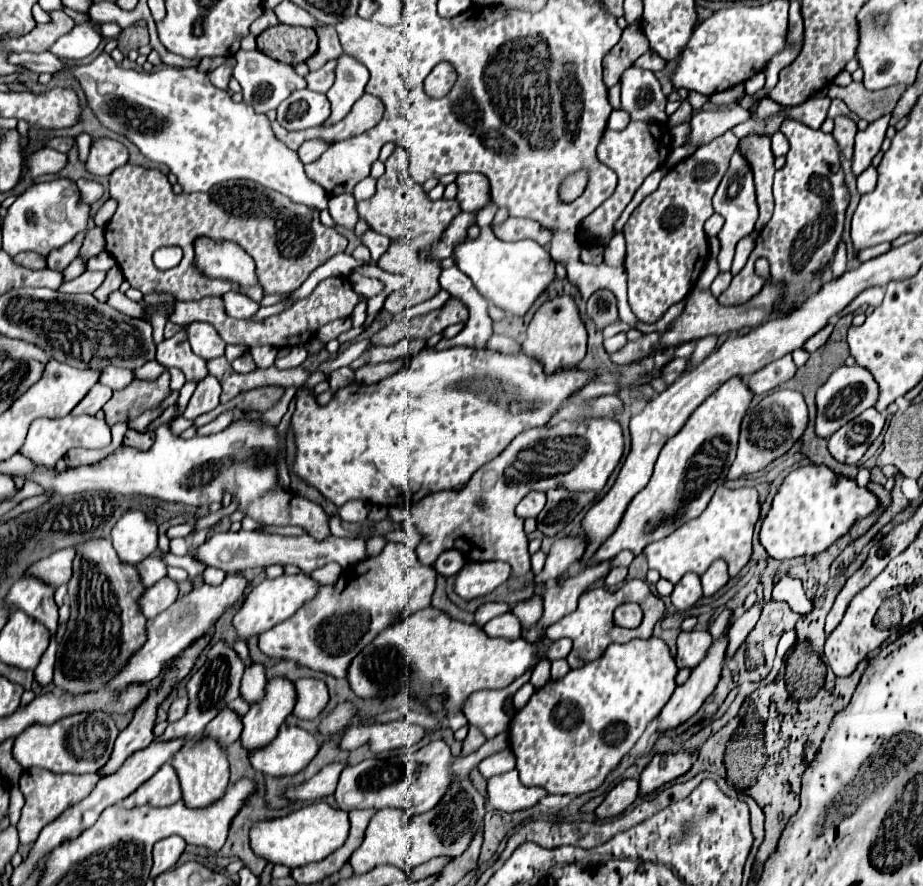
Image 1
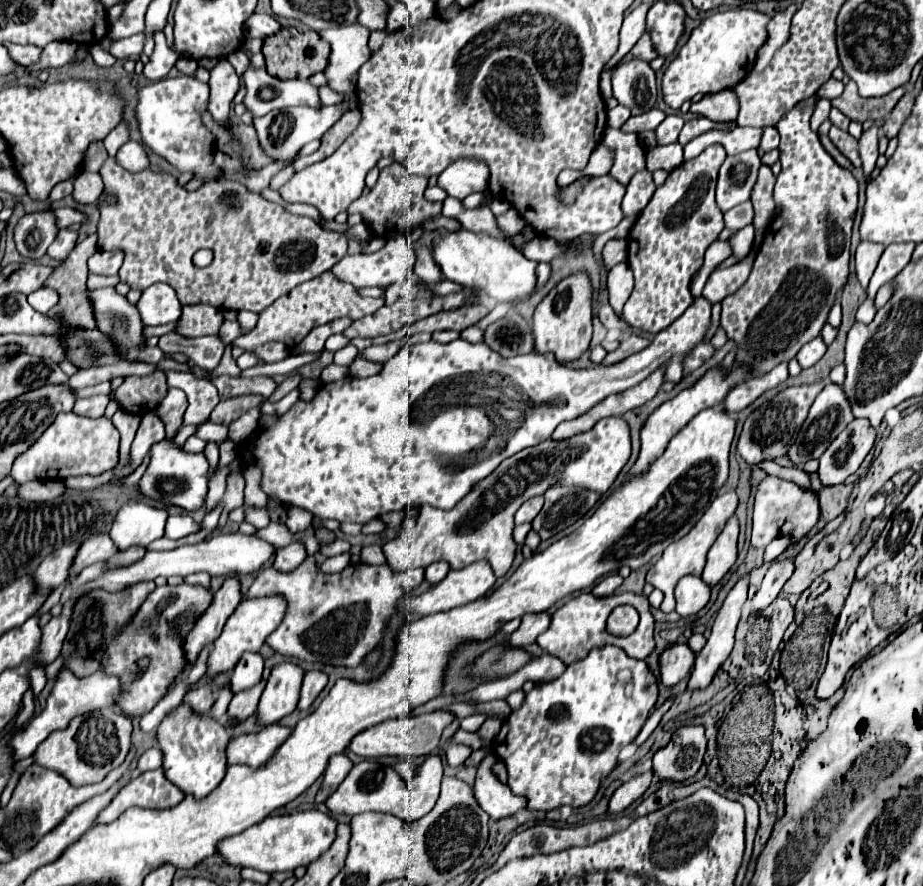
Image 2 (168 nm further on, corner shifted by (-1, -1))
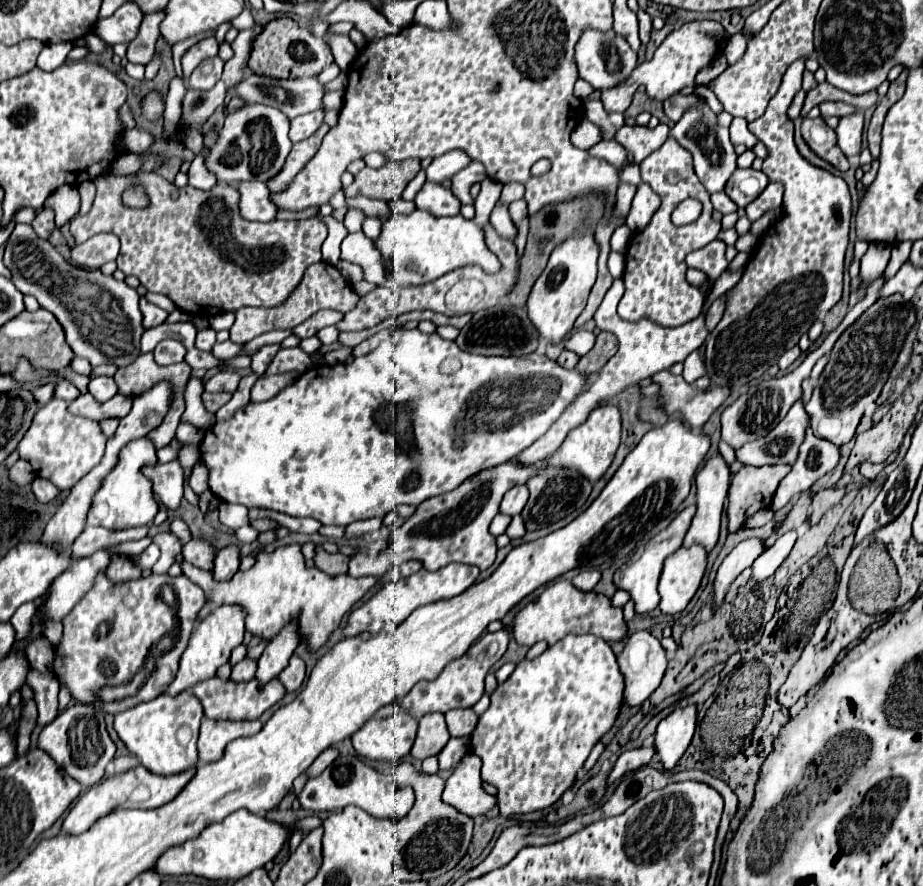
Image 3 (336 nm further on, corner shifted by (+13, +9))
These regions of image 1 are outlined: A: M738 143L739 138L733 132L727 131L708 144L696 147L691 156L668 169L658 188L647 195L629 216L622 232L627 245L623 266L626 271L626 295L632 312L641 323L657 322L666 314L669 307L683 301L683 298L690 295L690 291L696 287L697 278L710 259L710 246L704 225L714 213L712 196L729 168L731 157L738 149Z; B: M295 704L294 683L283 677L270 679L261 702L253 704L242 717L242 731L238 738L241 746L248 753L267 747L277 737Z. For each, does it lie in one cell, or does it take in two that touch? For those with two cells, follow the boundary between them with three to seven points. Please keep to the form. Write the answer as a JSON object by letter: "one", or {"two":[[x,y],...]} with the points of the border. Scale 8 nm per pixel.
{"A":"one","B":"one"}

